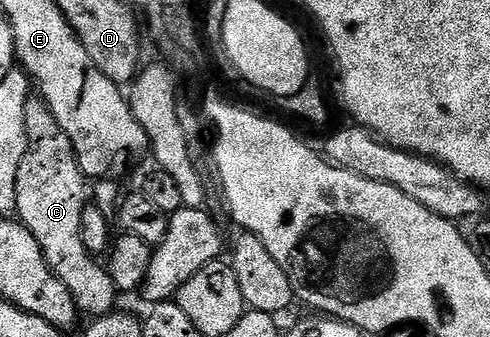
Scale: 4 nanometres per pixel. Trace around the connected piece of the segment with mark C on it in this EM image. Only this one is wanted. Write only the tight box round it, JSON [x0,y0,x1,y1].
[16,98,120,318]

